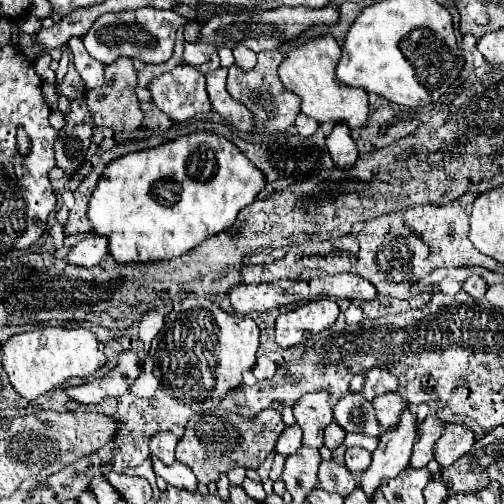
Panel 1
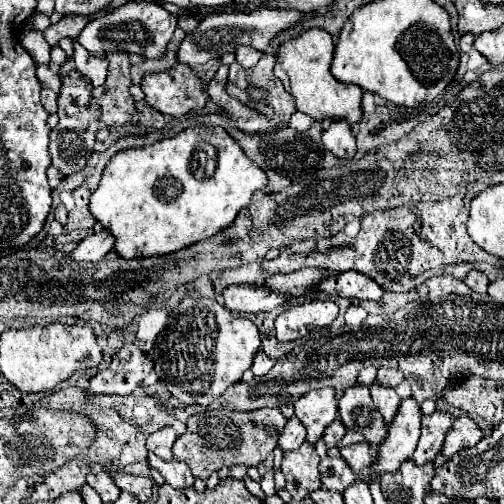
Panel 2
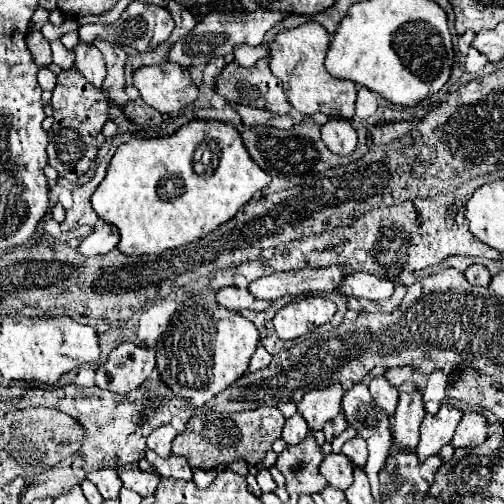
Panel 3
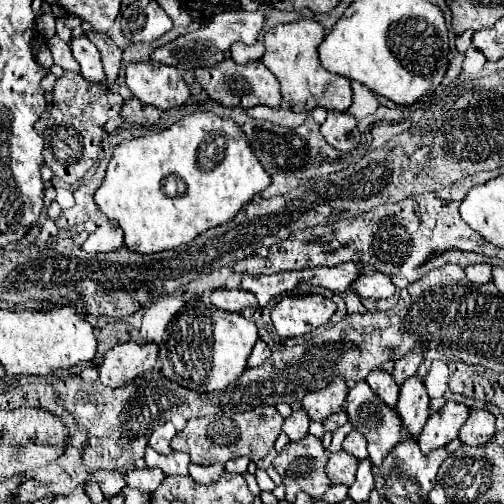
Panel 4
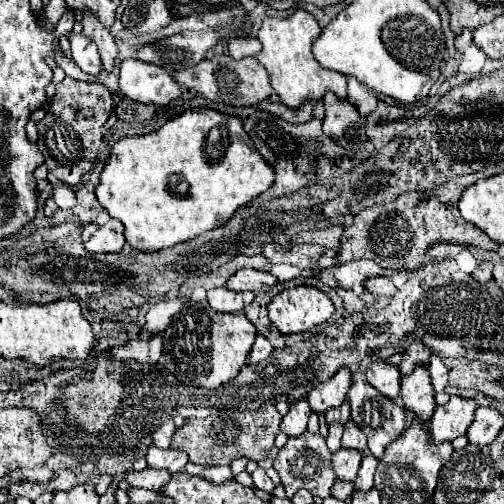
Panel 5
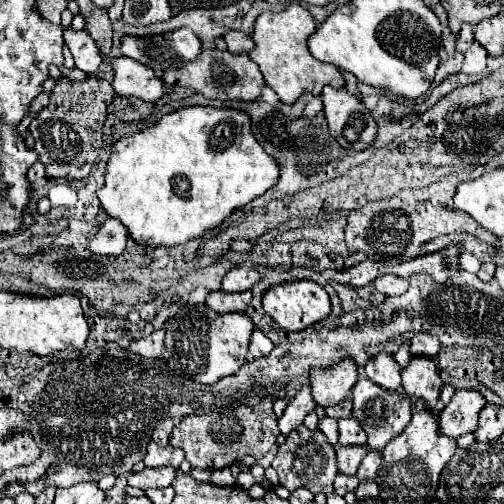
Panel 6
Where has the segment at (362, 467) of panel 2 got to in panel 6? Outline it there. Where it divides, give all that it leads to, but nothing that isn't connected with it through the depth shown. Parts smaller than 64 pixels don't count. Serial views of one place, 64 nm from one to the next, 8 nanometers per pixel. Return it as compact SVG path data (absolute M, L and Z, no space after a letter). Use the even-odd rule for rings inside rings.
M354 416L350 418L340 418L338 420L338 430L340 430L340 446L354 446L354 444L366 444L366 432L360 428L358 420Z

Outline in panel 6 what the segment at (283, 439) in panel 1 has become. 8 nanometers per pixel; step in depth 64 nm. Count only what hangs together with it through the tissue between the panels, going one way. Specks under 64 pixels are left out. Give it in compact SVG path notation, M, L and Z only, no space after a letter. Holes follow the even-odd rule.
M306 384L304 388L300 388L300 392L294 396L294 400L286 406L282 418L278 420L280 432L288 436L288 432L296 430L304 422L304 416L310 414L314 408L316 408L316 402L312 400L312 390Z

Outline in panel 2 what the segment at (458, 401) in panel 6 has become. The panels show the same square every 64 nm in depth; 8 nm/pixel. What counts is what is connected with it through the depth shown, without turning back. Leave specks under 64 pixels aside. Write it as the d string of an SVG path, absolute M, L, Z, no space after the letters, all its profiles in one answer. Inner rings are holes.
M436 410L430 416L422 416L422 436L418 440L414 462L418 466L434 460L434 456L444 446L444 436L448 434L448 428L452 428L454 416L442 410Z

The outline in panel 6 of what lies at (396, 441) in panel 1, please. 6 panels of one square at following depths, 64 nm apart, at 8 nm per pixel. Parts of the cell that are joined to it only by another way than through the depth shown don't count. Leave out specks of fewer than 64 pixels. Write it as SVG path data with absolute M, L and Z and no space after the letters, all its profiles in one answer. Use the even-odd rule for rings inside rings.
M412 356L410 364L402 370L402 388L408 398L422 398L426 400L428 408L436 410L440 400L440 368L436 366L434 358L428 356Z

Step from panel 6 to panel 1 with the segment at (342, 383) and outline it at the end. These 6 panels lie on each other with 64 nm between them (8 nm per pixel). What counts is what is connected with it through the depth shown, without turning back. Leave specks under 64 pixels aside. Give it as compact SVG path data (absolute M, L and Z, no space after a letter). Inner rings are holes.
M320 390L320 392L304 394L292 406L294 416L296 416L296 422L304 430L304 438L302 438L302 444L304 446L320 448L324 444L322 442L324 428L334 420L332 406L330 406L328 398L330 398L330 394L326 390Z

